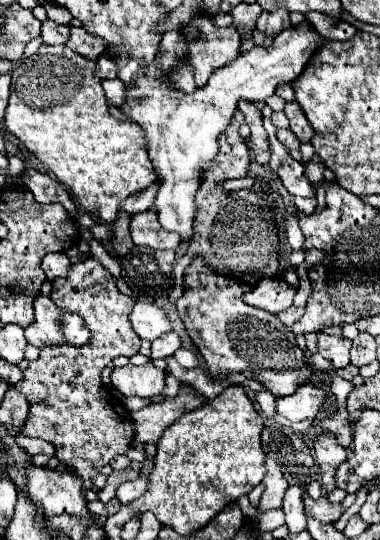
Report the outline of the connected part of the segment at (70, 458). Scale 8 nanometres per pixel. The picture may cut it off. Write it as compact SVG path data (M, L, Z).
M94 257L72 265L72 273L66 279L56 279L50 299L64 313L80 313L92 337L90 343L80 347L64 344L56 349L42 349L40 357L30 361L24 371L24 381L16 383L16 389L30 403L30 413L20 433L52 443L56 457L72 467L74 473L82 477L84 487L90 489L98 471L108 465L112 457L126 453L132 443L132 417L126 407L112 399L102 387L100 375L114 357L132 357L140 351L140 337L128 321L134 301L118 291L114 277Z

